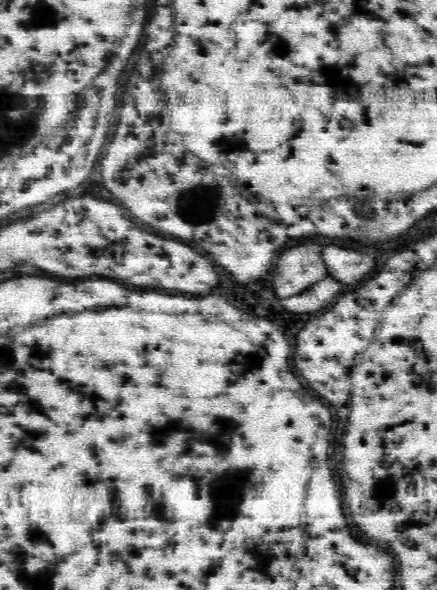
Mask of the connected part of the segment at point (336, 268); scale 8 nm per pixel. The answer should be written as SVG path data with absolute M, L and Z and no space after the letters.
M326 246L322 250L322 259L332 277L348 284L362 280L376 266L374 256L356 250L346 250L340 246Z

